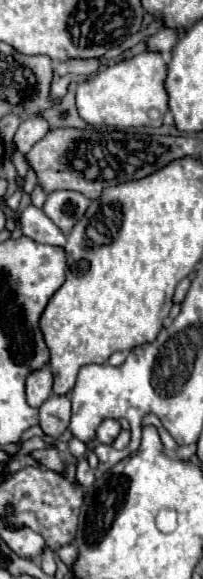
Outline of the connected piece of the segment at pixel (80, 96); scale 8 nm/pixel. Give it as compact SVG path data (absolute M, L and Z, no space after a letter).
M143 52L131 58L129 62L121 62L117 66L109 66L97 74L97 78L77 86L77 112L91 126L111 126L111 128L137 128L137 126L161 126L163 118L169 110L169 96L165 94L165 74L167 66L157 52Z

